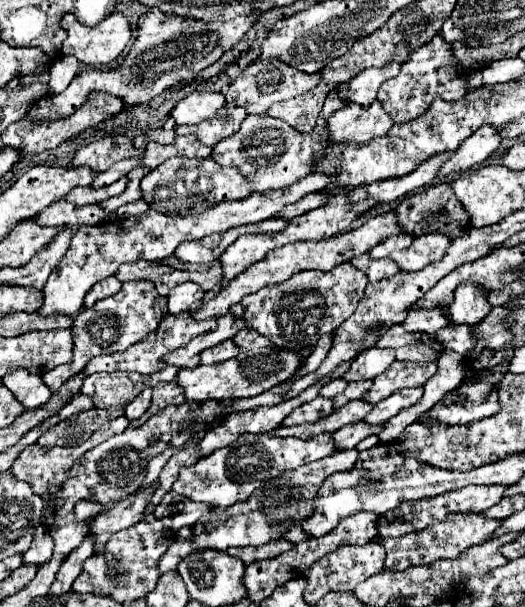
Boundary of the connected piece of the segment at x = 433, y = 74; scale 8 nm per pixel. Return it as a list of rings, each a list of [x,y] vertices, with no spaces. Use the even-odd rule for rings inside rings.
[[[436,35],[429,43],[412,51],[410,61],[402,65],[402,71],[398,77],[384,81],[378,91],[378,101],[384,103],[384,109],[392,115],[394,123],[410,121],[426,111],[426,105],[432,103],[436,95],[440,95],[444,101],[458,101],[468,93],[470,77],[468,73],[462,75],[458,63],[452,57],[451,44],[442,37]]]

